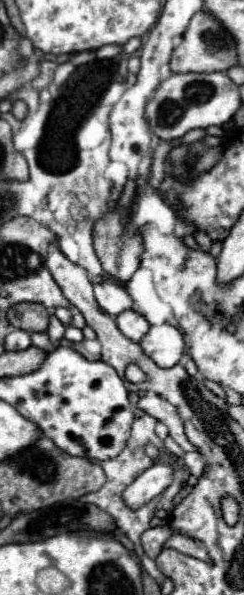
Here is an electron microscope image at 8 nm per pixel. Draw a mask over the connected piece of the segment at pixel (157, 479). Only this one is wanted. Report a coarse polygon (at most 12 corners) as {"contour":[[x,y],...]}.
{"contour":[[150,466],[122,492],[124,504],[142,508],[170,486],[172,466]]}

